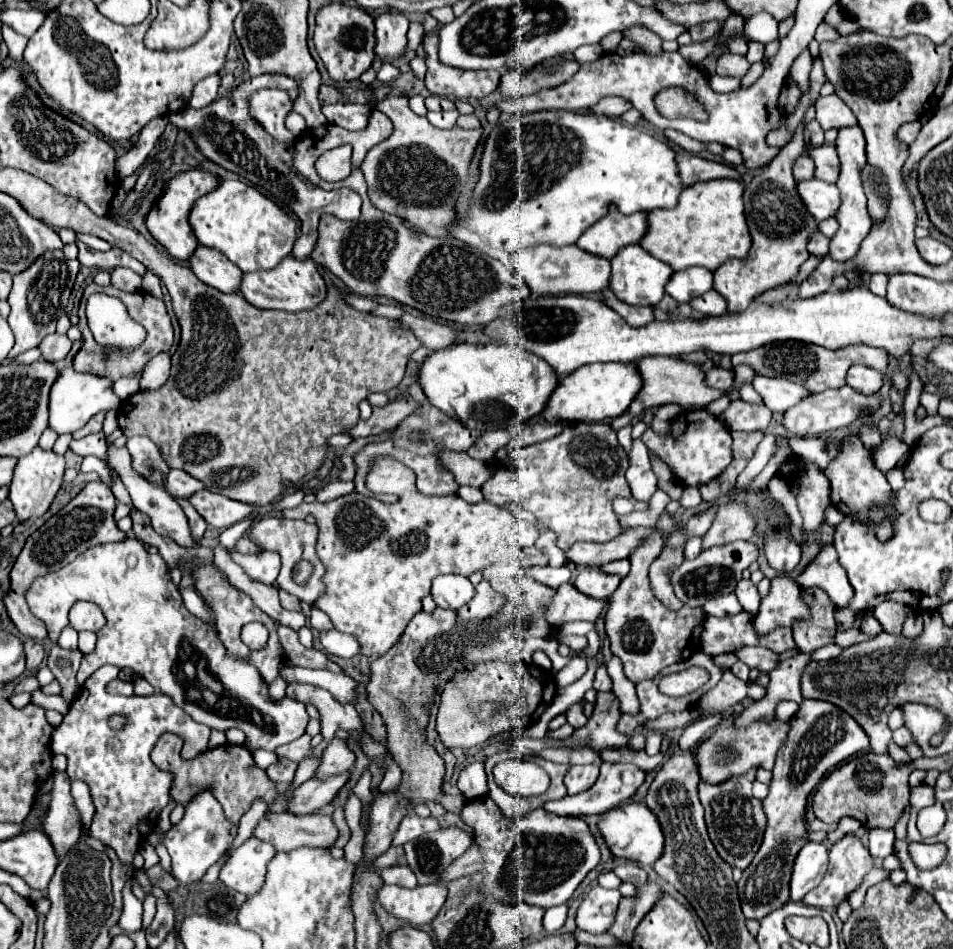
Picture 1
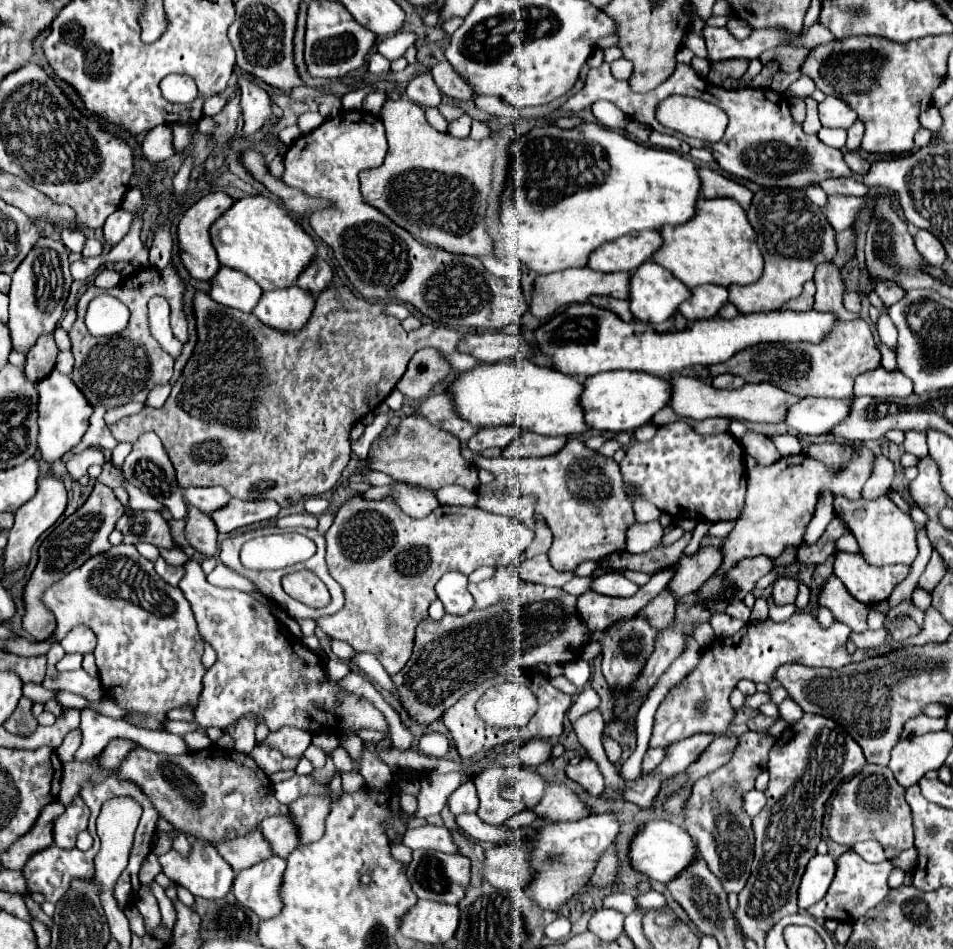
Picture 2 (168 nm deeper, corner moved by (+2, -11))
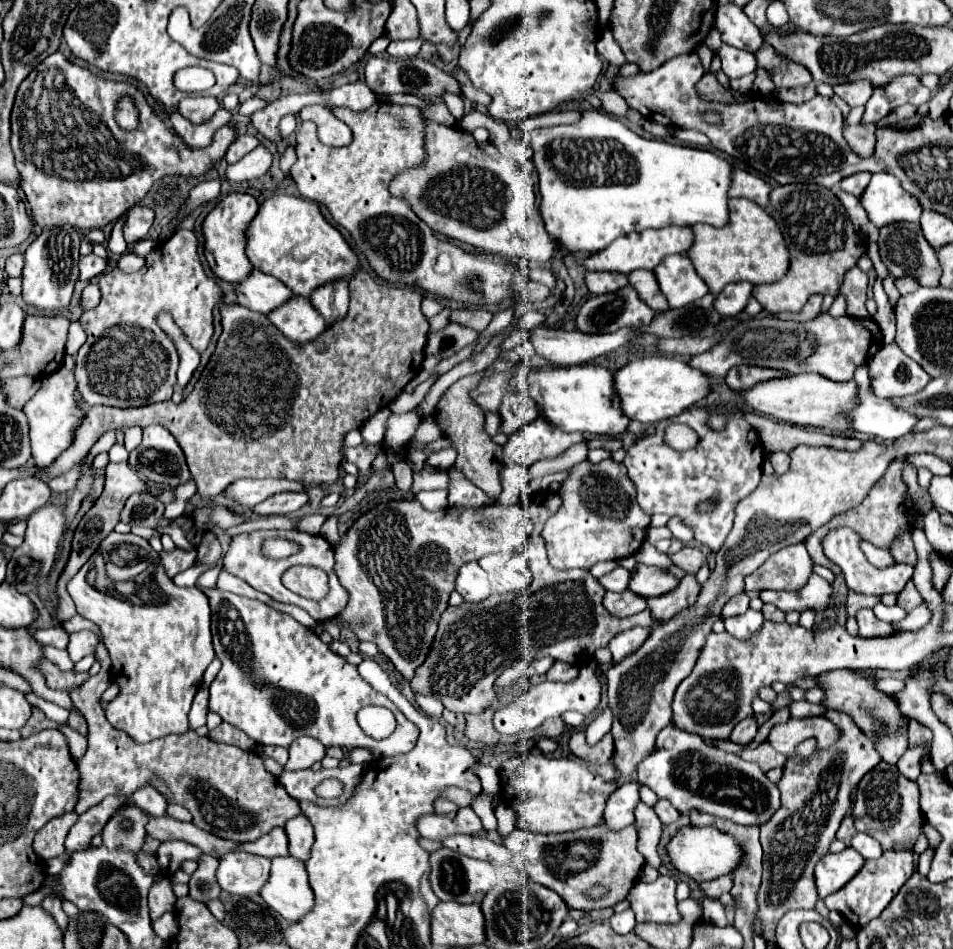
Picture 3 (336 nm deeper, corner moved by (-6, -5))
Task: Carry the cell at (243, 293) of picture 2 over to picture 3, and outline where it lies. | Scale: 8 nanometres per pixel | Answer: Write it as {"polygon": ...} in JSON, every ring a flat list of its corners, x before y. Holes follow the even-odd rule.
{"polygon":[[254,271,250,279,236,287,236,293,240,305,264,315,268,315,272,309,278,309,280,305,284,305,284,301,290,301,294,297,282,281,262,271]]}

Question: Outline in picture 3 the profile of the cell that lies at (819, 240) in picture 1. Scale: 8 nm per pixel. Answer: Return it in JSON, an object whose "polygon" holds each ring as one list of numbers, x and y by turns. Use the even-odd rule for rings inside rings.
{"polygon":[[858,267,850,269,846,273,842,289,840,289,840,295,844,295,848,301,848,315,859,318,869,317,865,307,866,289,868,289,868,275,864,271,860,271]]}

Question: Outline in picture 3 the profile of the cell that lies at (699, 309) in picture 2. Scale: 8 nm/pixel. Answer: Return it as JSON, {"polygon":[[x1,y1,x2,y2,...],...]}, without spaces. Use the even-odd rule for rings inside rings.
{"polygon":[[732,283,726,285,724,291,716,297,716,311,722,317,736,317,744,311,748,305,748,299,752,297,752,283]]}

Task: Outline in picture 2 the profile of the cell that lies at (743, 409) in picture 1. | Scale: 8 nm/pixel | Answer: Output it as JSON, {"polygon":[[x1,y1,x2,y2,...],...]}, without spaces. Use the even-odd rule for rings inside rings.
{"polygon":[[746,431,744,437,740,437,740,443,742,443,744,451,758,461,758,465,772,465,780,459,780,453,776,451,774,443,762,433]]}

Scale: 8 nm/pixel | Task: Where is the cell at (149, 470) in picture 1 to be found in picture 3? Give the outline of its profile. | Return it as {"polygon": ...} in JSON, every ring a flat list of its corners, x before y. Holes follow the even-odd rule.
{"polygon":[[162,425,144,427,142,443,130,451,128,463,144,479,168,487,178,487,190,477,184,451]]}

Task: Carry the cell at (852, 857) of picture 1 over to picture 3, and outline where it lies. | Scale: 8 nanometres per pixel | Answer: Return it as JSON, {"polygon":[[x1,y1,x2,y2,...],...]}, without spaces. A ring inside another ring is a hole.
{"polygon":[[910,849,906,851,884,851,880,859,866,861,866,865,858,871,858,875,848,881,838,893,832,893,824,899,826,907,832,911,838,911,850,925,864,927,870,919,878,917,888,903,894,899,894,895,900,891,900,887,910,879,910,875,916,871,914,867,914,853]]}

